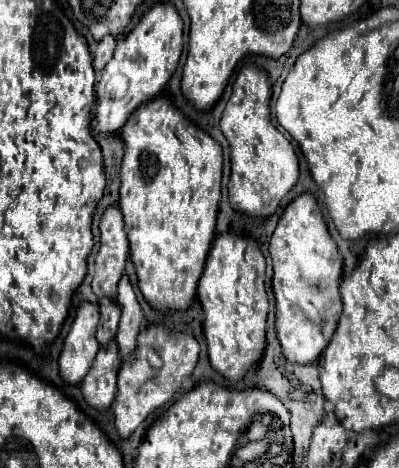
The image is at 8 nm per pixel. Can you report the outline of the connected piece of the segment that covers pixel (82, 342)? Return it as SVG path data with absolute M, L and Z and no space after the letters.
M88 301L76 311L76 319L60 353L60 377L70 385L80 385L100 349L96 341L98 319L100 313L96 305L90 305Z

